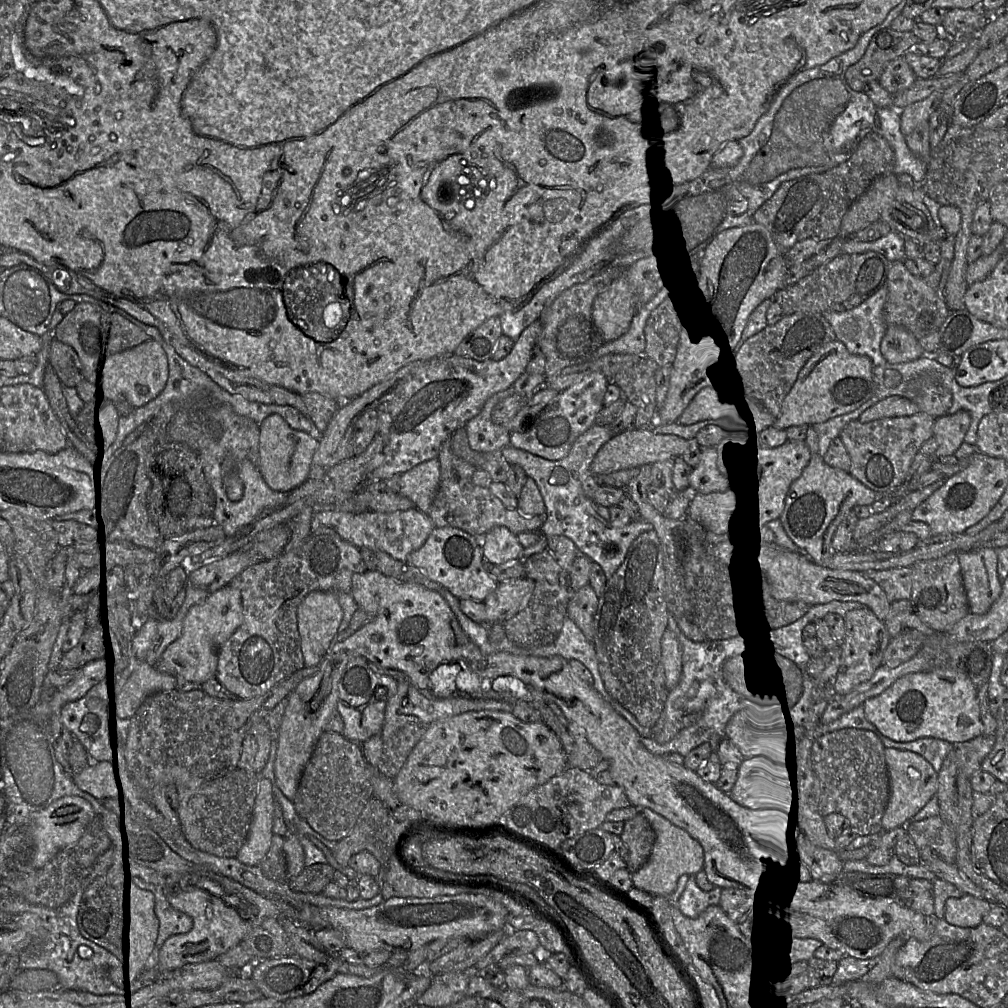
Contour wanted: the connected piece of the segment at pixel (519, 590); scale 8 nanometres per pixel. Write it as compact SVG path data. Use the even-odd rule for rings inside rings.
M525 576L499 583L483 601L486 608L486 625L504 623L523 610L529 603L535 583Z

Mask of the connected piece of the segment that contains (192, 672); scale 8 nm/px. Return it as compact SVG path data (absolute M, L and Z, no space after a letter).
M228 584L211 592L204 600L188 609L183 619L180 638L168 646L156 663L157 668L199 684L215 679L219 653L231 634L242 623L243 613L239 590Z

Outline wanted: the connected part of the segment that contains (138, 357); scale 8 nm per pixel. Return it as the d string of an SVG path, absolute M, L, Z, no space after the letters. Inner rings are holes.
M150 340L120 354L116 368L97 385L99 392L114 398L117 410L133 411L144 407L164 393L170 376L165 343Z

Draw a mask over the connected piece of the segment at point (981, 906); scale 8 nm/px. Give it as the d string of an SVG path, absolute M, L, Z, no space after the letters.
M971 894L950 897L945 903L945 920L959 927L975 927L983 922L991 906L990 901Z

